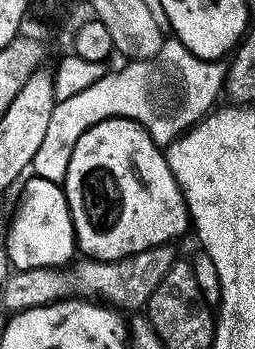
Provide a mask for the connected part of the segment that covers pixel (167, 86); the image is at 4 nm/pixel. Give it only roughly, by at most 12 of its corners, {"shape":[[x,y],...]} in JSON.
{"shape":[[198,56],[122,63],[51,110],[32,175],[61,184],[75,142],[104,120],[133,120],[172,145],[209,112],[181,104]]}

